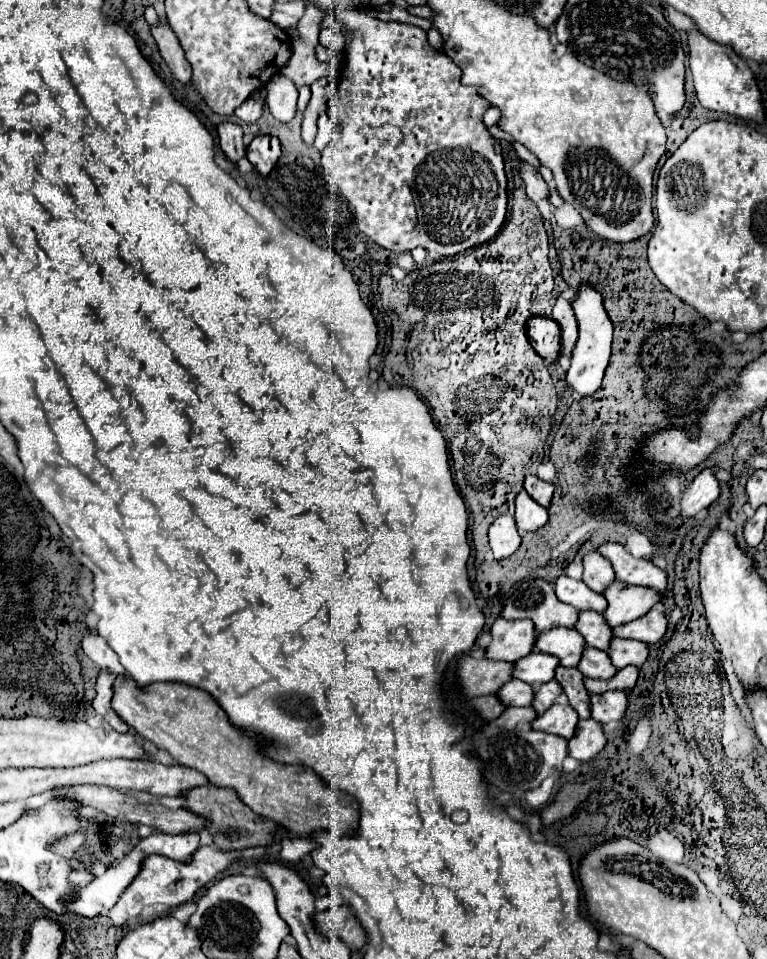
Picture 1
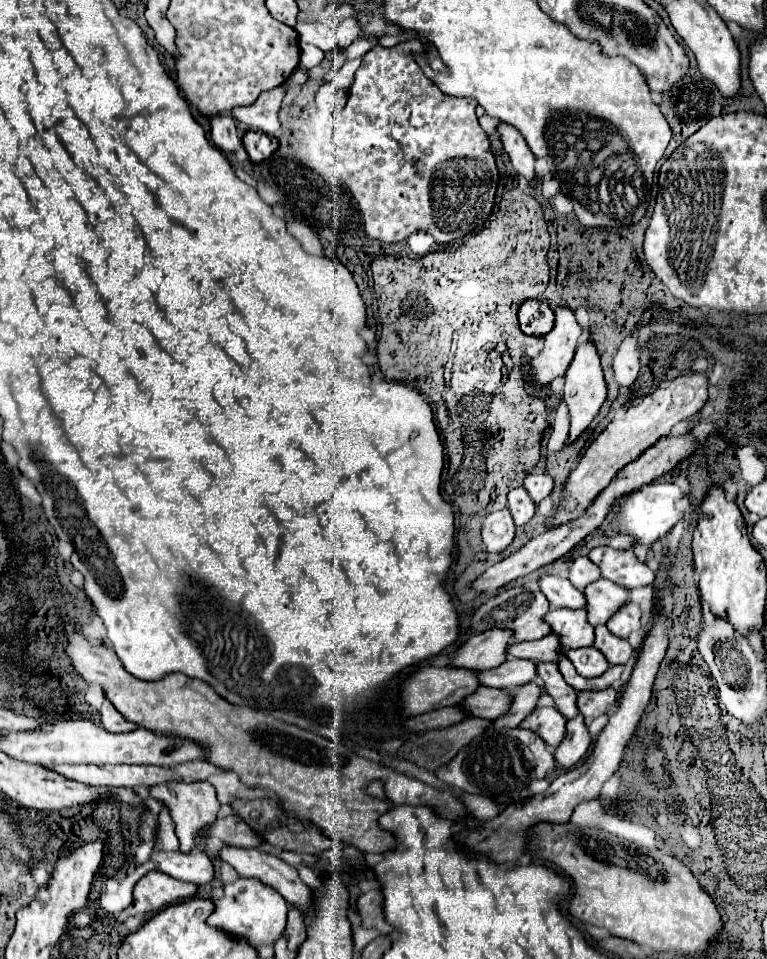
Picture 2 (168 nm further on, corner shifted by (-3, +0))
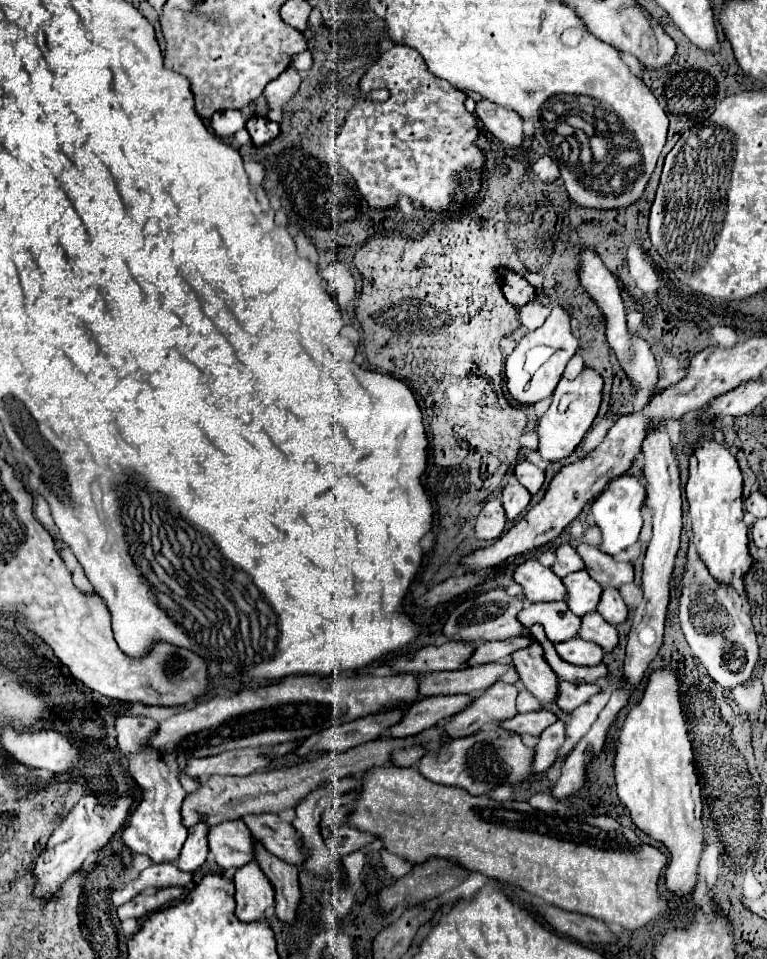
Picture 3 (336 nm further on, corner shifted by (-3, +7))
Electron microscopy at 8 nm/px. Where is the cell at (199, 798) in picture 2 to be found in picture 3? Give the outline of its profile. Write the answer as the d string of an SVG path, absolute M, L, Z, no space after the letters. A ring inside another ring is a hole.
M200 821L188 829L188 839L180 851L178 867L184 871L196 871L208 855L208 823Z

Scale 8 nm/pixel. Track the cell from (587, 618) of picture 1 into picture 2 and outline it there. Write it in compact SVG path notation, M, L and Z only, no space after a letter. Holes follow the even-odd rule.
M556 608L544 616L546 624L552 628L554 634L560 636L564 648L582 648L592 646L594 640L594 626L588 624L586 612L570 610L570 608Z

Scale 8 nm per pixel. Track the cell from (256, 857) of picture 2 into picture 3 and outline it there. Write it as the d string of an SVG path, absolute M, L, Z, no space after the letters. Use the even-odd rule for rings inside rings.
M240 819L214 825L208 833L208 845L222 869L238 869L250 861L256 861L252 833Z

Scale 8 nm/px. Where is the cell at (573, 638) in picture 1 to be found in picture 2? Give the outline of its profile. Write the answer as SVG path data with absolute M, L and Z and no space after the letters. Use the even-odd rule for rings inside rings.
M548 634L536 642L512 642L508 646L510 658L524 658L532 662L556 662L560 652L560 640L556 634Z

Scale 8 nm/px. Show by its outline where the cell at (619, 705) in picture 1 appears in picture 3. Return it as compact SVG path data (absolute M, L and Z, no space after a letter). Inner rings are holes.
M560 681L560 697L558 697L558 707L566 713L572 713L576 707L584 705L590 701L592 695L600 693L600 685L596 683L568 683Z

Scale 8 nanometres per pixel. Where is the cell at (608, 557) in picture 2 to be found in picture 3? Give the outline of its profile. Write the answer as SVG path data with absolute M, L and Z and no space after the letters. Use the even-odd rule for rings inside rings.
M582 543L576 549L580 553L580 557L586 563L588 573L602 585L612 585L612 587L622 587L626 583L634 581L634 567L632 563L622 563L616 561L612 555L608 553L600 553L600 547Z

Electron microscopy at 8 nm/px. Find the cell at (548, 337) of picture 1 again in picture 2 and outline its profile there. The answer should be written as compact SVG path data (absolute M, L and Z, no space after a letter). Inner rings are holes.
M524 300L518 312L518 322L524 334L544 336L552 330L554 312L548 308L548 302L542 300Z

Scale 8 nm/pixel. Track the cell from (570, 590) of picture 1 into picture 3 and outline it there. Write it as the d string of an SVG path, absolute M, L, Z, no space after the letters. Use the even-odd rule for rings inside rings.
M528 559L526 563L518 565L518 569L514 571L514 579L524 587L524 597L532 603L566 599L566 587L562 579L536 559Z

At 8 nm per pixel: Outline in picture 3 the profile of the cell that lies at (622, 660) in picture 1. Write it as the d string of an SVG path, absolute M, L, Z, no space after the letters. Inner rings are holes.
M588 613L582 617L582 629L578 633L582 639L600 645L606 653L610 653L618 645L618 631L614 625L606 623L600 613Z

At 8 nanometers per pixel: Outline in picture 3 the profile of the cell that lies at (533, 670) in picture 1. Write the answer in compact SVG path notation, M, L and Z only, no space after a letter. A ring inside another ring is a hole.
M486 663L476 667L462 667L458 671L428 673L420 683L420 699L430 695L452 695L452 693L482 693L492 687L500 675L504 675L512 663Z

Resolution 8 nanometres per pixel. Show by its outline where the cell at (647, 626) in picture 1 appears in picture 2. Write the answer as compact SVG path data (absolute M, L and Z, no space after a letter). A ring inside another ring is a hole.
M628 602L628 604L620 606L620 610L606 622L606 626L614 636L628 638L630 632L640 630L640 618L642 618L640 606L634 602Z

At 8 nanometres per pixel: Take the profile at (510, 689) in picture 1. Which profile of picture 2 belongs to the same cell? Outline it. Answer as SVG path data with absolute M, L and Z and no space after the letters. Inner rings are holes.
M478 688L476 692L472 692L472 696L468 696L468 700L464 700L464 704L460 704L460 708L474 718L496 720L504 716L504 712L508 712L508 706L510 706L508 700L510 696L504 690Z

